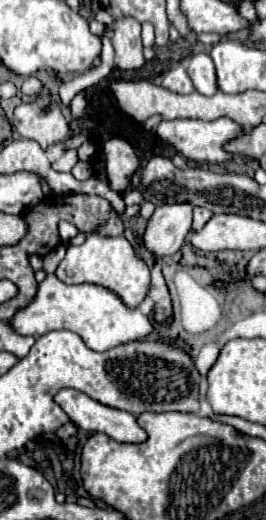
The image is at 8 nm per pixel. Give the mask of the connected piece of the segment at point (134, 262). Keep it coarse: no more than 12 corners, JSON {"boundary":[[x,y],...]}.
{"boundary":[[87,235],[55,275],[95,283],[137,307],[149,267],[125,237]]}

